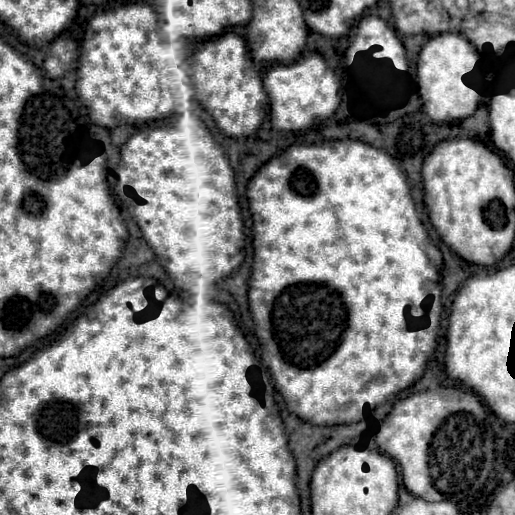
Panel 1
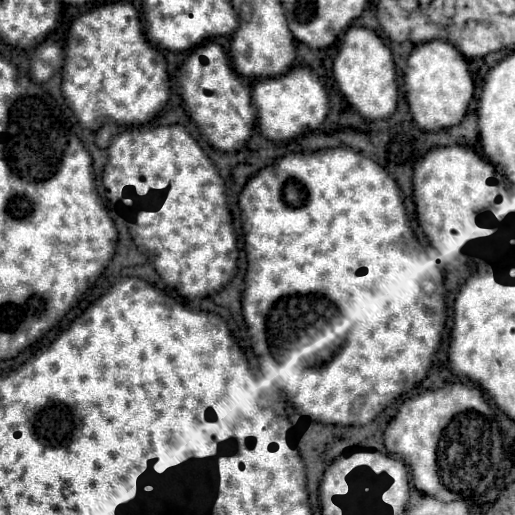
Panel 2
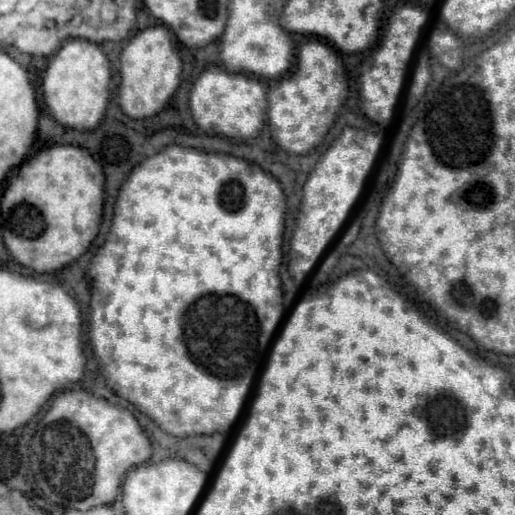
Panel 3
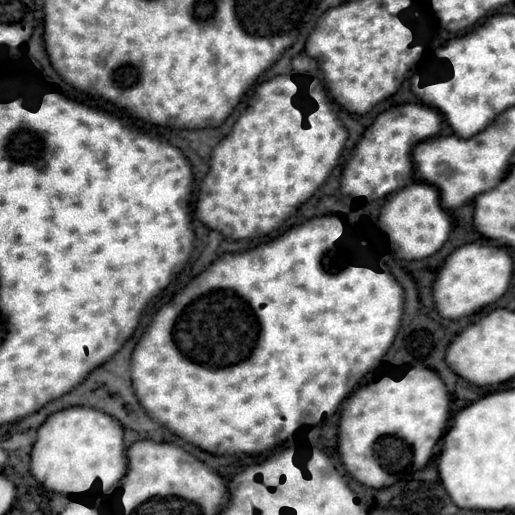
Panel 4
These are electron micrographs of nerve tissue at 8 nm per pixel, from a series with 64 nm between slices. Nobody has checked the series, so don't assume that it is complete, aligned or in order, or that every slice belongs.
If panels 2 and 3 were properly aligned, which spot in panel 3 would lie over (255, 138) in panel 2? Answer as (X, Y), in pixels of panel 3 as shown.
(267, 140)

